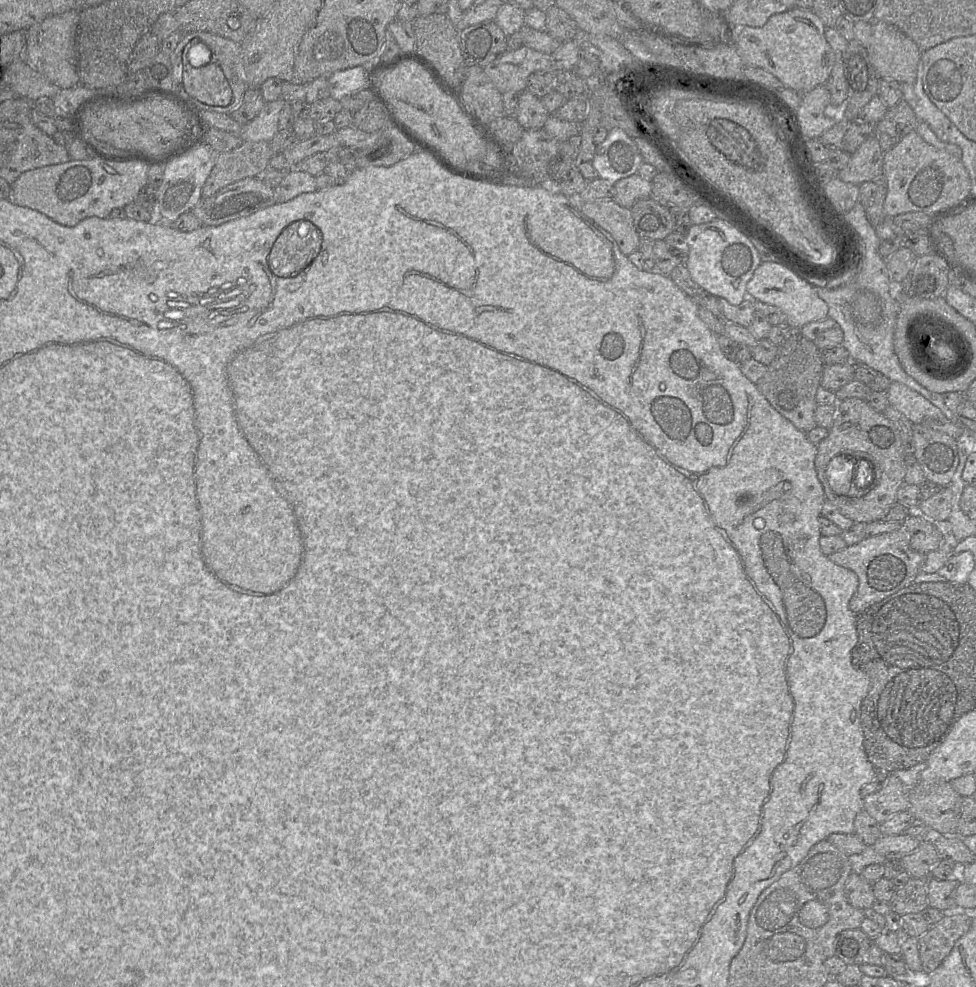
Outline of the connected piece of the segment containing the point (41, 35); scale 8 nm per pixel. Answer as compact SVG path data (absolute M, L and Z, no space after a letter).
M71 10L55 15L25 30L26 61L33 69L60 89L69 89L79 84L76 66L76 35L79 12L79 10Z

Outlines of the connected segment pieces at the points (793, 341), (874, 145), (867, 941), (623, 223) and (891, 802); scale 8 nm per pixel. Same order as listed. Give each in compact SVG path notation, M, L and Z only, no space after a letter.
M792 330L792 335L778 346L777 356L766 366L766 373L757 381L756 386L777 412L798 430L808 433L817 426L816 393L821 386L824 366L822 353L814 341L805 338L799 330Z
M872 135L851 154L848 164L838 172L838 178L856 185L882 178L883 157L879 142Z
M860 928L857 929L850 929L850 930L845 930L841 932L837 938L836 938L836 948L835 948L835 956L837 956L839 959L841 959L846 965L877 965L877 966L883 966L883 957L884 954L889 954L889 953L884 953L875 943L875 939L870 938L867 936Z
M596 200L585 203L581 212L607 231L624 255L638 250L640 237L629 208L620 206L614 200Z
M888 775L879 791L863 798L863 810L879 824L908 811L908 788L895 775Z

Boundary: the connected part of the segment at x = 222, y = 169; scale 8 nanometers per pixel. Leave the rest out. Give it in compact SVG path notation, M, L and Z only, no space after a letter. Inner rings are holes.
M243 141L239 147L218 154L215 165L202 188L202 198L213 196L222 188L244 178L261 175L269 167L271 157L270 144L265 141Z

